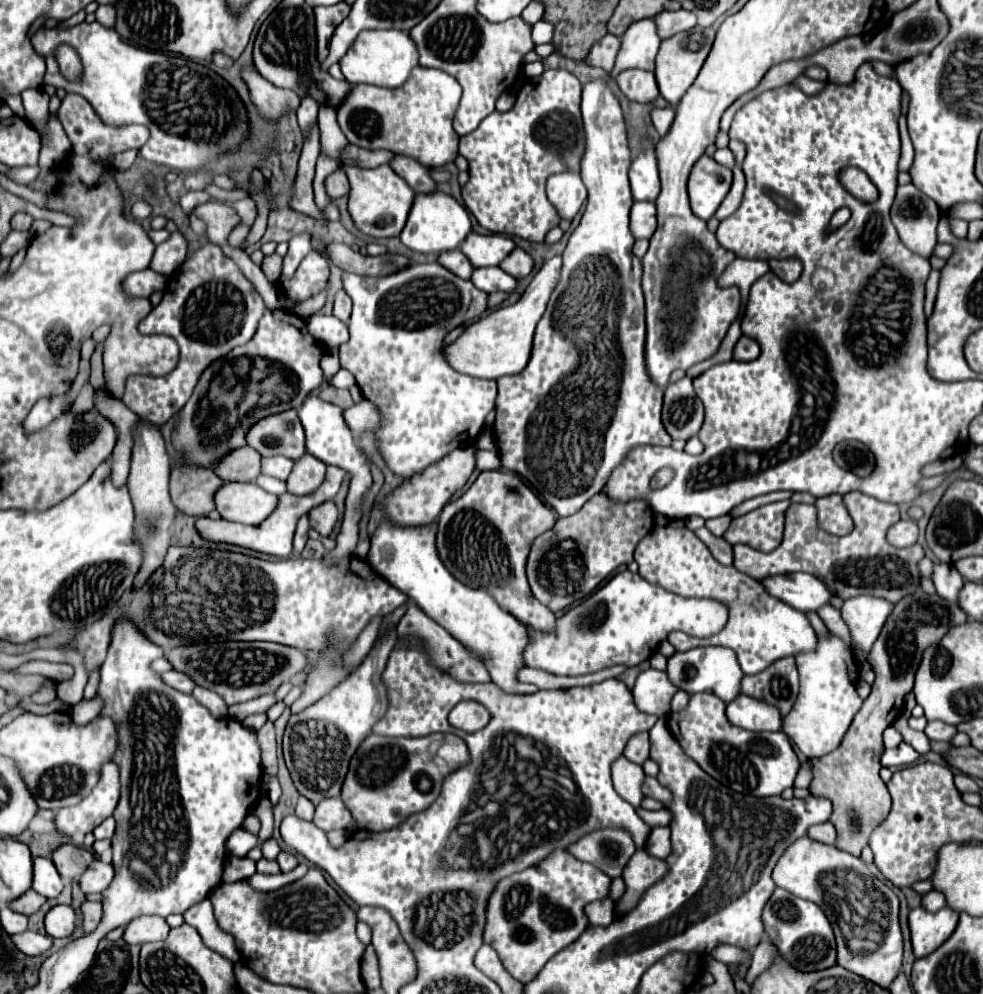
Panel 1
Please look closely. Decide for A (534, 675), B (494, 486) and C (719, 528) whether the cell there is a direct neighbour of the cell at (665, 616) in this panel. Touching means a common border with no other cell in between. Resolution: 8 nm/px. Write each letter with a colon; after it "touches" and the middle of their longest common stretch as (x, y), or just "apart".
A: touches (574, 675)
B: touches (544, 631)
C: apart

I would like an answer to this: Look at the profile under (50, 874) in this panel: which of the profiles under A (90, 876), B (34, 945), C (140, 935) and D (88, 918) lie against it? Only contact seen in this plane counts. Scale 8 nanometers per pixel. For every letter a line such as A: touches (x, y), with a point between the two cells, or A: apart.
A: apart
B: apart
C: apart
D: apart

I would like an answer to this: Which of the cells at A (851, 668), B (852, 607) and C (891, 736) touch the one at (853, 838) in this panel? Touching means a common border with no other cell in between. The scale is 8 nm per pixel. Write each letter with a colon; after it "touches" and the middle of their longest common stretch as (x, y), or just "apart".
A: touches (843, 736)
B: touches (880, 629)
C: touches (882, 735)

